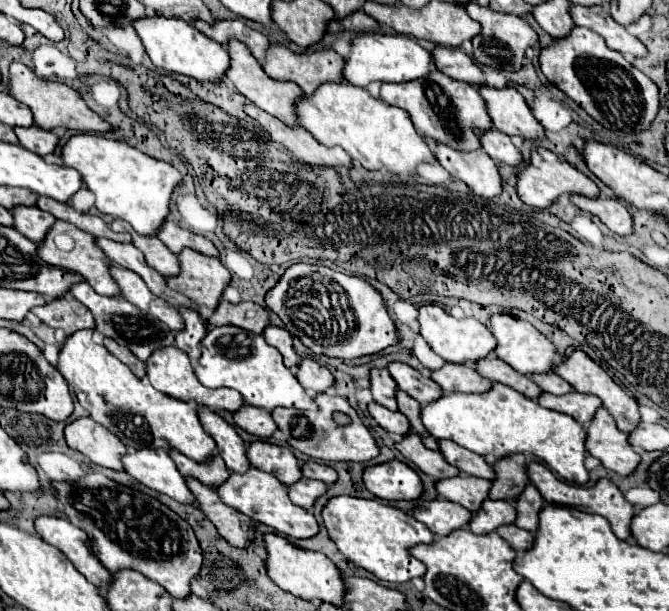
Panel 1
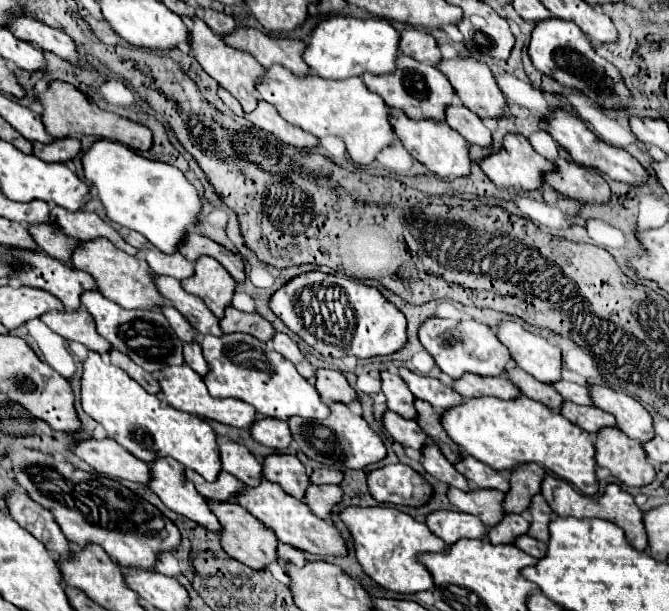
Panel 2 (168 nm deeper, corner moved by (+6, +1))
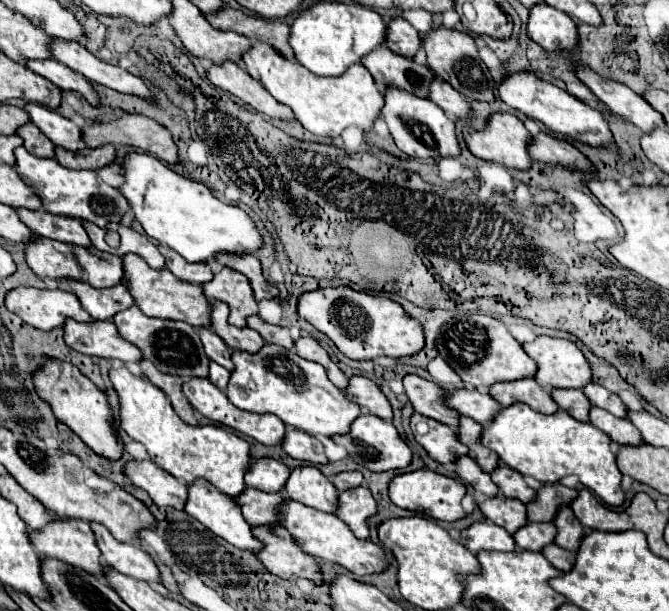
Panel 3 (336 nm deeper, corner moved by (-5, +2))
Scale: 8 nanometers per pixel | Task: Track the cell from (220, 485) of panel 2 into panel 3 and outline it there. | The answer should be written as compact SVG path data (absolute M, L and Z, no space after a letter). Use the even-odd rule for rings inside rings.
M245 489L243 495L235 497L241 505L241 511L251 527L275 527L279 525L279 507L287 499L285 491L279 493L263 493L259 489Z

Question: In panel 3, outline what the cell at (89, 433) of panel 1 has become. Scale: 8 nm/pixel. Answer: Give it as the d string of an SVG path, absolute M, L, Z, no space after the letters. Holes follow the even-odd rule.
M133 461L125 467L125 475L149 493L157 507L173 507L183 511L187 503L187 485L159 469L153 461Z

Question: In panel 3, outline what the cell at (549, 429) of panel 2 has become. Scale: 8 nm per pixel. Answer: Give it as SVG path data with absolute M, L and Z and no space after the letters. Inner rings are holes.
M515 403L505 407L495 421L483 425L483 445L499 453L499 459L521 475L529 475L545 485L559 483L565 475L577 475L579 481L593 491L603 503L619 507L625 501L625 491L621 489L621 471L615 463L615 451L611 447L611 437L591 423L573 419L567 411L557 411L555 415L543 415Z

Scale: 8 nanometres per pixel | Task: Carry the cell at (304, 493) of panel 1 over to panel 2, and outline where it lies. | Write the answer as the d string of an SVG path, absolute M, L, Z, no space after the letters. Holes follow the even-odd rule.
M310 484L308 492L304 494L304 502L318 518L328 518L332 512L332 506L340 502L340 498L342 498L342 490L340 486L334 486L334 484L322 484L322 486Z

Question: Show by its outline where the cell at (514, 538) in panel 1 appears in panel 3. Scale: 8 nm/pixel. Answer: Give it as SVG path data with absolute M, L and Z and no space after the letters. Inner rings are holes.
M555 543L547 545L541 553L549 559L549 563L551 563L551 565L555 565L557 569L561 569L561 571L565 571L565 573L575 565L575 553L565 551L565 549L557 547Z

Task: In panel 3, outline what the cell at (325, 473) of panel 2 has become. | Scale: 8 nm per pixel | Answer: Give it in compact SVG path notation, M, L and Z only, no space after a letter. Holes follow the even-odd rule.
M347 471L347 473L339 473L333 477L333 483L337 487L337 491L347 491L353 489L357 485L363 483L363 475L359 471Z

